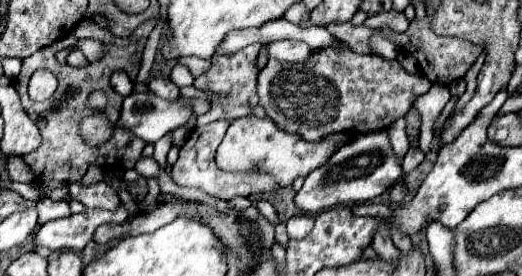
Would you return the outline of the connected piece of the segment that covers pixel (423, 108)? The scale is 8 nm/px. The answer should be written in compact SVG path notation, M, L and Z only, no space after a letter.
M431 85L431 89L415 99L415 109L421 113L421 135L419 135L419 147L423 153L429 151L431 139L433 139L433 125L437 117L441 115L443 107L447 105L451 93L443 85Z

